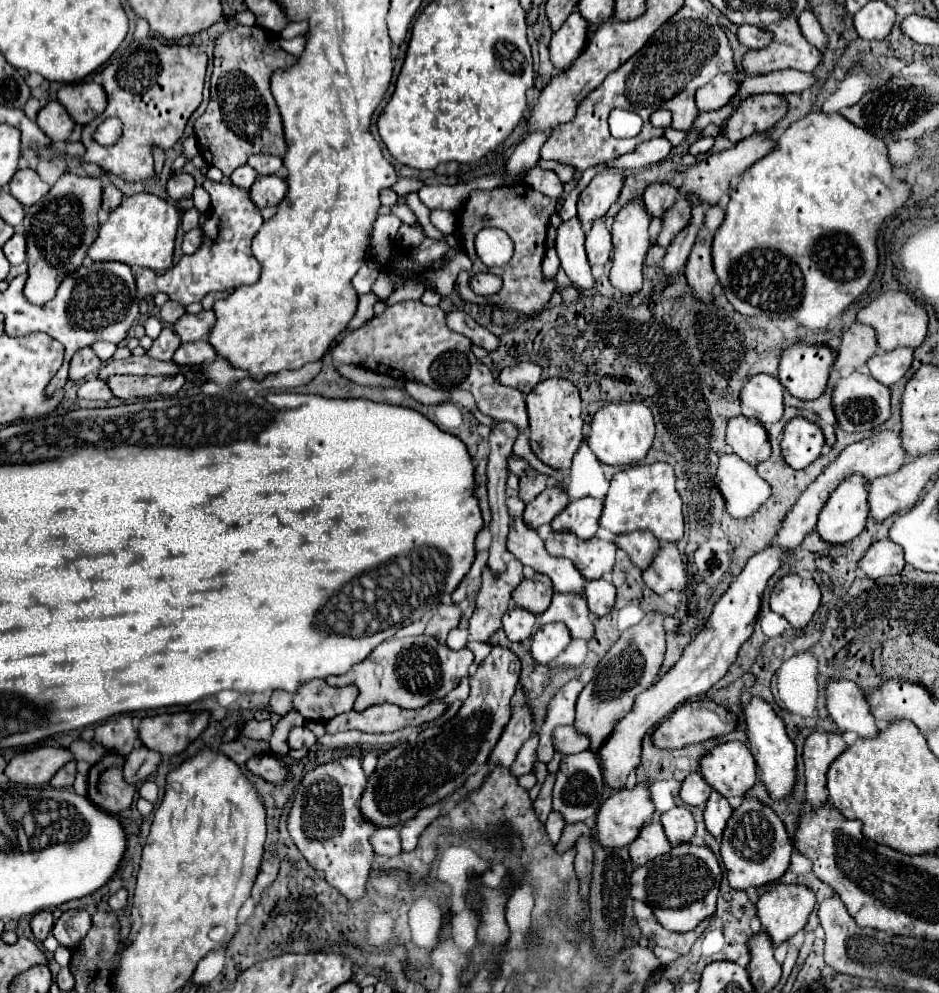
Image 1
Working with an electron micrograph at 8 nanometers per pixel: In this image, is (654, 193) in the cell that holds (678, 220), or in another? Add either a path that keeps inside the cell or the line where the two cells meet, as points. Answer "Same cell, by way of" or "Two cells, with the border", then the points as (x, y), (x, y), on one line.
Two cells, with the border (662, 223), (665, 213), (668, 210), (670, 210), (670, 208), (675, 204), (675, 201), (681, 195)

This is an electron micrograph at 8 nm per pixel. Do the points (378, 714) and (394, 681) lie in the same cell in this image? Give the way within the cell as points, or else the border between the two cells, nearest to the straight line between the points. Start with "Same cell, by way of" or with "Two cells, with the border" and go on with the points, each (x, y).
Two cells, with the border (353, 710), (361, 712), (370, 706), (374, 706), (374, 704), (383, 703), (397, 704), (407, 709), (416, 709), (430, 704), (435, 699), (443, 700)

